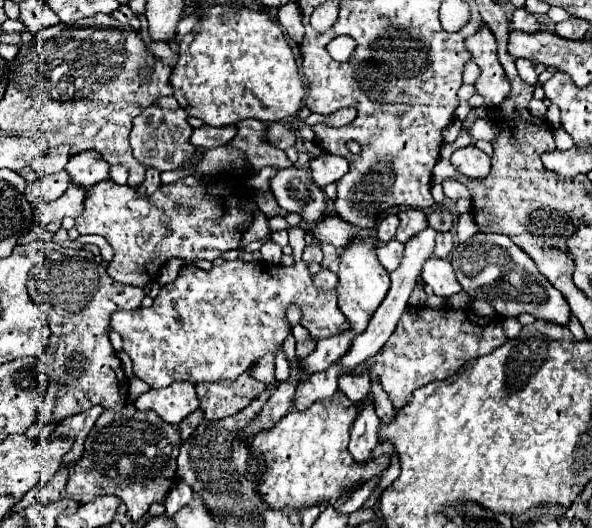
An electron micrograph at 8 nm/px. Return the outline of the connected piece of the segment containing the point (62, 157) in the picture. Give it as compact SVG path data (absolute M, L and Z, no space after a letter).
M62 144L62 146L58 146L58 148L46 150L46 154L40 156L40 158L36 158L36 160L30 164L30 168L32 168L38 176L50 176L50 174L54 174L54 172L64 170L64 166L68 164L68 160L70 160L68 146Z

